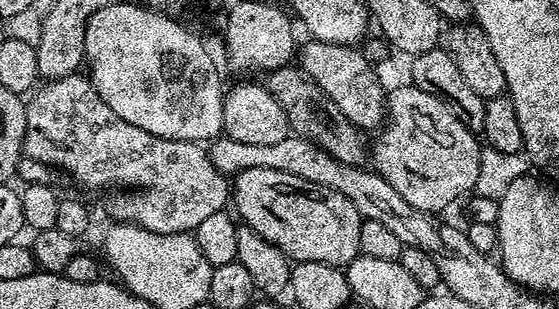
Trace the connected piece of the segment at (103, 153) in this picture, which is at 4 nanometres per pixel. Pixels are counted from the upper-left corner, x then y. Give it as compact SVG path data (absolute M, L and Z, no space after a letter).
M82 72L43 81L29 95L22 148L26 156L62 169L90 190L131 186L131 194L115 196L113 217L150 232L190 234L207 216L226 210L232 198L227 175L212 164L205 145L152 136L120 120Z

